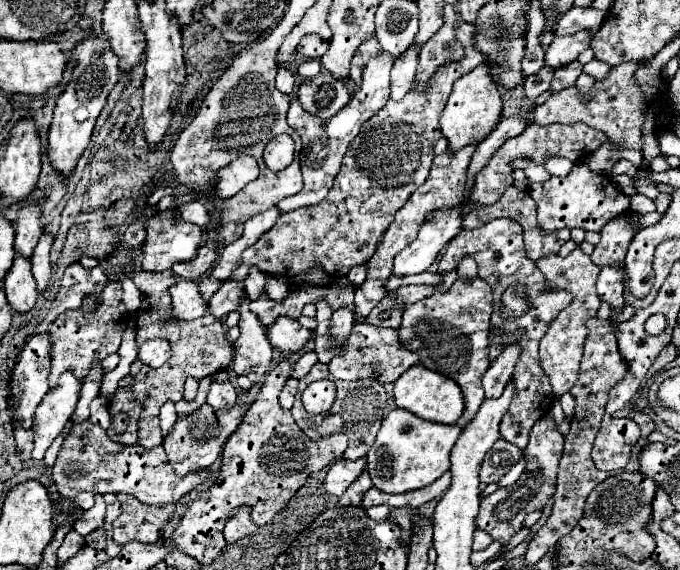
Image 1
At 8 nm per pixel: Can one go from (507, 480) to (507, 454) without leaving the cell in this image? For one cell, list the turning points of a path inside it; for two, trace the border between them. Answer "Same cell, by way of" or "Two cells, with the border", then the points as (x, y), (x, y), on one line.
Two cells, with the border (498, 483), (519, 461), (523, 452)

